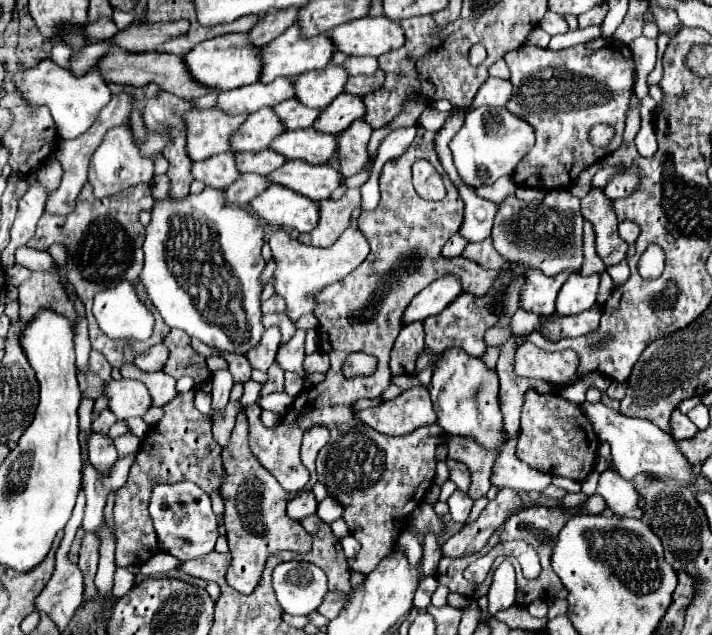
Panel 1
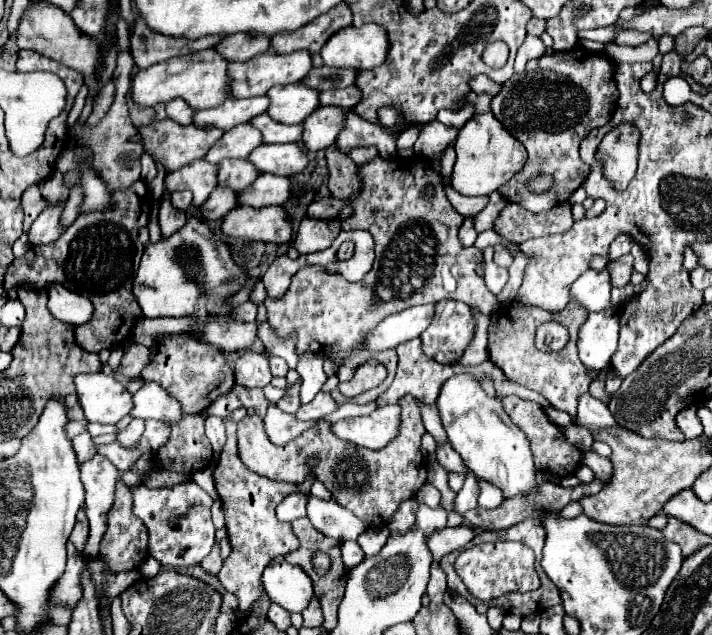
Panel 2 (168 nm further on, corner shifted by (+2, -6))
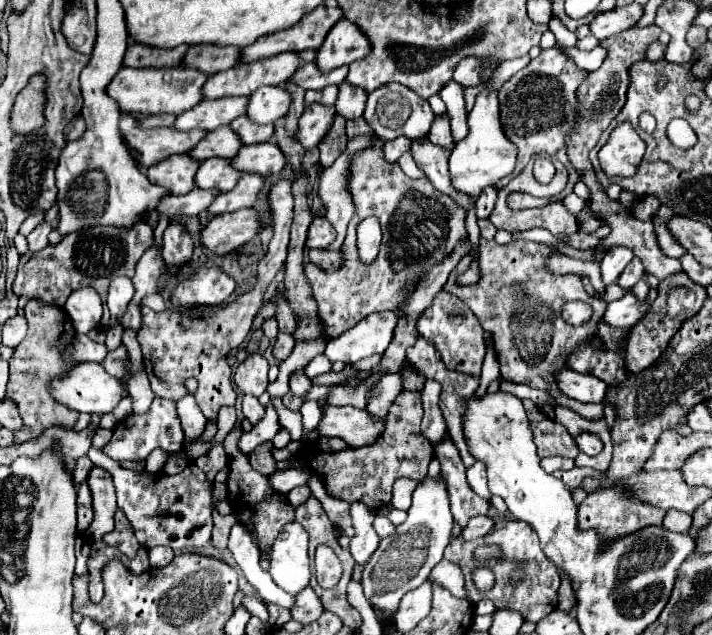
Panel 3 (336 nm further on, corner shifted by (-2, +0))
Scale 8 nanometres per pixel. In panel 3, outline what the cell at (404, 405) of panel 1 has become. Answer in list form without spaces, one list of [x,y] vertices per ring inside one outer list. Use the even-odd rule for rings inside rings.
[[[326,406],[324,418],[320,420],[320,436],[338,436],[348,446],[366,446],[376,442],[380,434],[384,432],[386,420],[384,418],[372,418],[366,410],[358,410],[352,406]]]

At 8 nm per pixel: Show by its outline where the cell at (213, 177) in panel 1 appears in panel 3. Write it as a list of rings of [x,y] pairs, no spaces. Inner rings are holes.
[[[176,154],[172,158],[166,158],[164,162],[152,166],[146,170],[148,180],[152,184],[164,186],[172,190],[172,194],[188,194],[196,188],[196,170],[200,168],[200,162],[194,160],[188,154]]]

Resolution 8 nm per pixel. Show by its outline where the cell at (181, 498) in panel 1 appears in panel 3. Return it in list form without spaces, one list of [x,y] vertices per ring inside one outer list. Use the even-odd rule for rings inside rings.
[[[90,448],[88,458],[94,462],[94,466],[100,466],[112,474],[118,494],[118,506],[124,510],[126,518],[130,520],[136,532],[138,542],[144,548],[170,546],[176,554],[184,554],[184,552],[198,552],[198,548],[210,542],[214,526],[212,524],[214,484],[196,464],[188,464],[180,474],[168,476],[164,472],[148,474],[122,468],[120,462],[108,458],[98,448]]]

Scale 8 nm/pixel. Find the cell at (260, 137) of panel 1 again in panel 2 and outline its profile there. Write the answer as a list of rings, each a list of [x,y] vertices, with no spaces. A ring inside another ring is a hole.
[[[238,124],[236,128],[224,132],[224,136],[204,156],[204,160],[218,164],[224,158],[246,158],[260,144],[260,132],[248,128],[248,124]]]

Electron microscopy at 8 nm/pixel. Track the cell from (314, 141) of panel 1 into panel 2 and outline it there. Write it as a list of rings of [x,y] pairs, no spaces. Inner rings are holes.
[[[262,144],[254,148],[248,160],[256,166],[258,172],[270,172],[278,176],[292,176],[302,172],[308,164],[306,150],[294,144]]]

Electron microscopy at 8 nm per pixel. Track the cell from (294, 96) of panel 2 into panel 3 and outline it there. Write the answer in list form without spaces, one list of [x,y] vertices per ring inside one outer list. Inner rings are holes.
[[[262,86],[252,92],[246,116],[258,124],[270,124],[288,114],[292,104],[292,94],[282,86]]]

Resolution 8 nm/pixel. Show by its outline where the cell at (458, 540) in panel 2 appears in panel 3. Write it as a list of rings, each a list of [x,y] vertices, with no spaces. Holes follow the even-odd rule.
[[[474,516],[468,520],[466,528],[458,534],[458,538],[464,538],[464,540],[482,538],[492,530],[492,526],[494,526],[494,520],[490,516]]]

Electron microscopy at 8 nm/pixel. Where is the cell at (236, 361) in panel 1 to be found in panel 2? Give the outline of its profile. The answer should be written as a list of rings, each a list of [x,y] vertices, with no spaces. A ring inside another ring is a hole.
[[[236,384],[232,390],[238,394],[238,398],[244,402],[244,406],[246,406],[246,408],[254,408],[254,410],[256,410],[256,414],[258,414],[260,418],[264,418],[264,416],[266,416],[266,410],[268,410],[270,402],[266,400],[266,396],[264,396],[264,392],[262,392],[260,388],[246,390],[246,388],[238,388],[238,384]],[[262,402],[264,402],[264,408],[262,408]]]

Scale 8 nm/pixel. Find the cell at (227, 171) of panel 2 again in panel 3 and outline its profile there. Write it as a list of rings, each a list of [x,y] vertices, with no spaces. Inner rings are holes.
[[[208,158],[196,172],[196,184],[198,188],[220,188],[222,192],[228,192],[236,186],[240,174],[242,172],[232,166],[230,158]]]

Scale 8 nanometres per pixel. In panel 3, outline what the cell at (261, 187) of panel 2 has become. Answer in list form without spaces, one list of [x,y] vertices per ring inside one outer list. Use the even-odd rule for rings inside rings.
[[[242,174],[236,188],[220,194],[212,202],[208,212],[210,214],[224,214],[224,212],[234,212],[240,208],[254,206],[262,188],[264,188],[264,182],[266,182],[266,178],[262,174]]]

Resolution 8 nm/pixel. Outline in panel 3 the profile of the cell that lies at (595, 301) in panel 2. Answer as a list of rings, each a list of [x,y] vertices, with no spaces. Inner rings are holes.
[[[614,246],[612,250],[608,250],[600,262],[600,272],[602,272],[602,282],[614,284],[618,280],[618,276],[622,274],[622,270],[630,264],[630,260],[634,258],[632,250],[628,250],[626,246]]]

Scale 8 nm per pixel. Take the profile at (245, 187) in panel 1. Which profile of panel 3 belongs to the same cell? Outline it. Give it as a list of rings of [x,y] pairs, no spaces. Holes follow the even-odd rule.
[[[192,190],[186,196],[168,196],[158,204],[158,212],[168,218],[174,216],[198,216],[208,210],[208,204],[220,194],[220,190]]]

